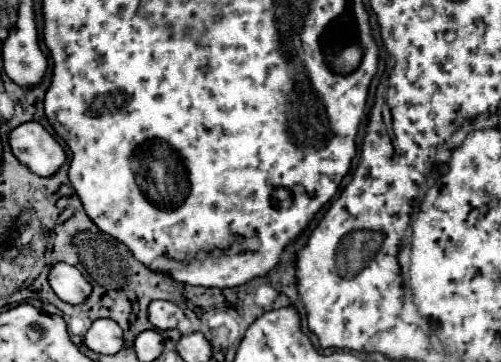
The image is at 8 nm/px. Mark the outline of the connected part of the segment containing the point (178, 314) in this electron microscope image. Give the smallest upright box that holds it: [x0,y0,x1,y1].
[147,300,183,330]

